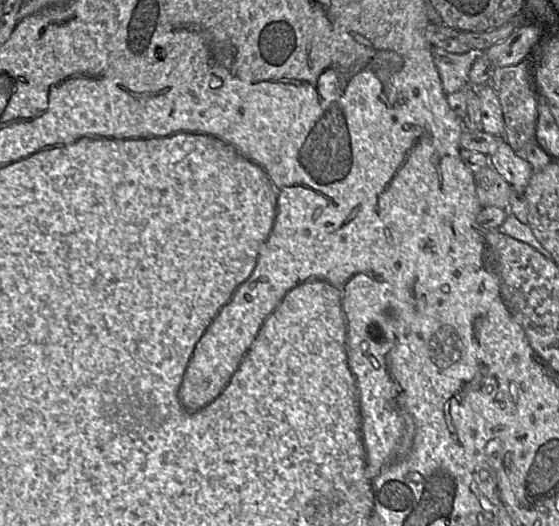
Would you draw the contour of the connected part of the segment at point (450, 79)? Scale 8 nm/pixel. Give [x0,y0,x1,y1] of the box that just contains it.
[431,46,476,95]

